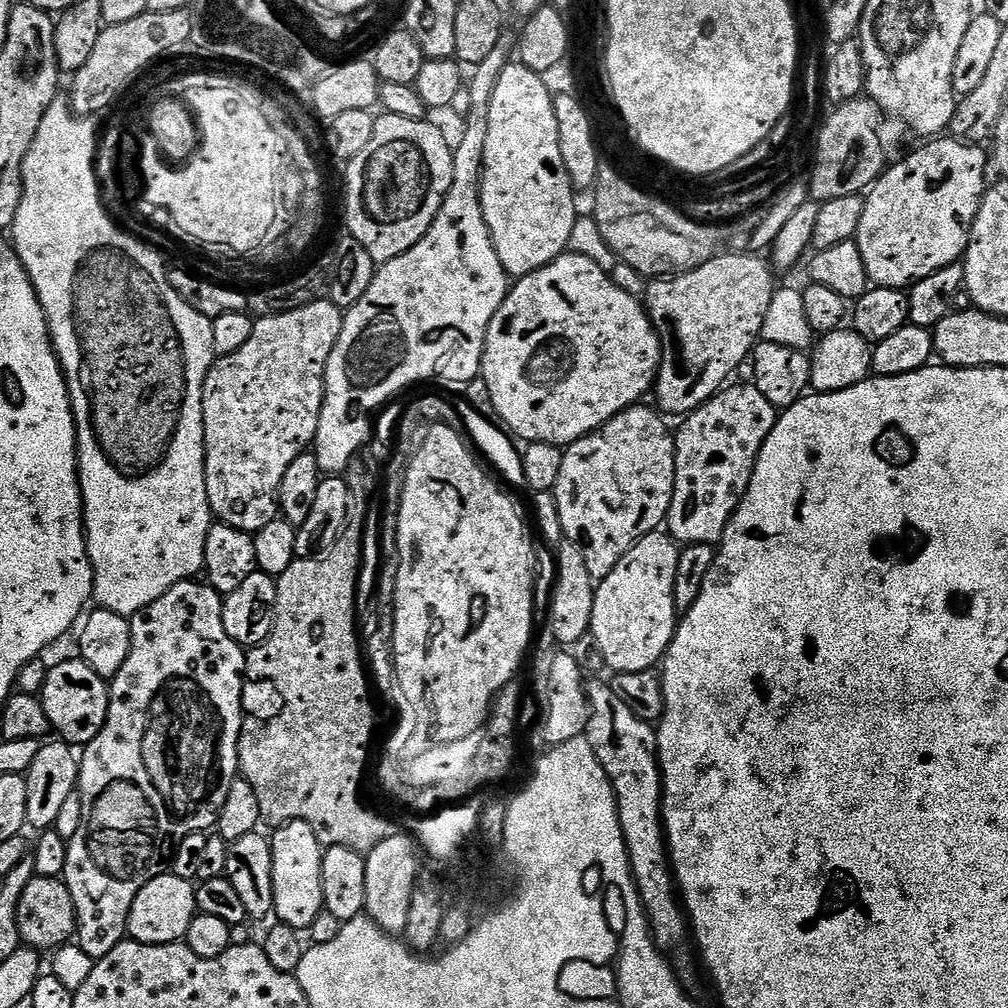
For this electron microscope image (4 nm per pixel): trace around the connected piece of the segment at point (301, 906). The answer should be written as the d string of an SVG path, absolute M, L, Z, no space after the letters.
M291 820L288 824L281 824L275 829L276 833L271 833L270 843L272 846L272 877L274 878L274 916L279 923L285 924L297 930L307 930L318 918L318 914L324 911L324 895L322 894L322 858L324 857L324 848L318 842L316 831L308 825L305 820Z

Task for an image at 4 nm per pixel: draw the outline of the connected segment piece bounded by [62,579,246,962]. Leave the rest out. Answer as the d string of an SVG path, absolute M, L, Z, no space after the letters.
M195 579L183 580L176 584L158 602L150 602L142 611L131 617L132 637L130 638L130 654L126 662L122 662L122 670L110 681L108 694L108 713L102 730L91 742L83 745L80 762L80 783L78 795L82 802L82 822L78 826L78 834L68 841L66 866L62 877L70 890L70 898L74 898L76 911L76 935L80 948L90 954L93 962L106 958L114 946L118 946L128 936L128 915L130 906L134 906L134 898L138 898L138 890L146 886L155 876L165 875L172 863L176 847L195 832L208 832L215 829L216 820L220 817L222 806L226 806L226 794L230 794L230 786L238 778L240 759L238 758L238 742L244 721L244 665L245 649L240 647L230 634L226 634L226 626L222 626L222 606L224 601L219 592L212 589L207 582L201 584Z

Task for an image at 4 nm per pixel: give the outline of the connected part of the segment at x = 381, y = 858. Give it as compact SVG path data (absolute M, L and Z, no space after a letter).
M393 834L374 850L364 856L366 862L366 906L365 913L384 932L403 934L406 922L410 919L410 900L414 894L416 877L422 871L422 865L416 861L418 845L411 835Z

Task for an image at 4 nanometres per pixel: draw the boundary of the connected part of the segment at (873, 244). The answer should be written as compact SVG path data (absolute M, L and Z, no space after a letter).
M932 138L921 146L917 152L909 154L905 160L900 160L896 165L889 167L884 175L872 185L867 193L864 209L862 210L862 222L858 225L856 231L856 245L858 250L862 250L862 262L866 262L866 274L869 281L877 288L899 288L908 290L912 285L920 280L928 279L936 271L942 270L944 267L949 267L951 264L957 263L963 257L965 250L968 249L968 235L972 229L974 218L978 214L978 206L980 200L984 197L986 191L986 183L984 179L988 176L988 164L990 168L990 156L983 152L983 147L977 146L975 143L967 143L961 139L949 138Z

